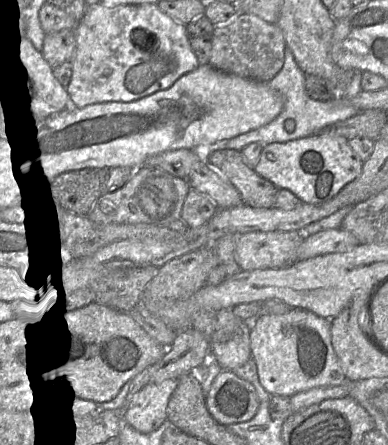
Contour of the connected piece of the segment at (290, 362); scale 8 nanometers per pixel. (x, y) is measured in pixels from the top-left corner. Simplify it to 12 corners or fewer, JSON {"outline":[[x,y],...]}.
{"outline":[[299,308],[251,323],[271,396],[345,380],[330,322]]}

